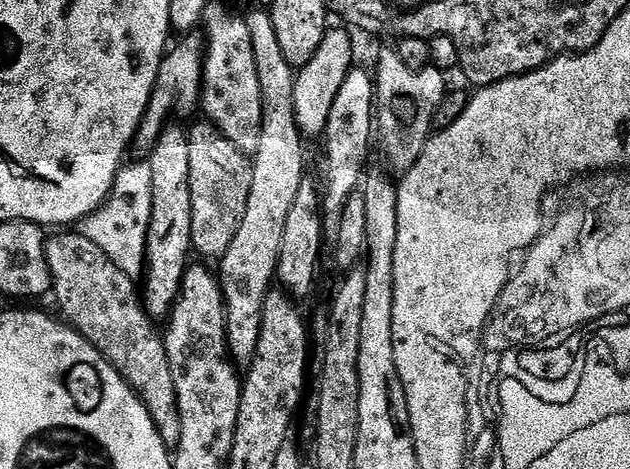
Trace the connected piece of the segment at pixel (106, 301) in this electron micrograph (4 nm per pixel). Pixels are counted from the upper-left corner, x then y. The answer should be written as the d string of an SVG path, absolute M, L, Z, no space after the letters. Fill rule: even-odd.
M62 231L59 237L51 236L46 242L46 262L52 278L52 297L62 308L61 316L77 329L99 354L110 360L109 364L122 374L127 386L135 389L137 396L150 412L154 426L158 429L163 443L168 447L177 446L180 439L180 411L176 403L176 387L172 383L172 367L168 367L166 342L163 334L154 330L155 322L142 303L135 280L121 272L103 253L96 243L83 237L78 231Z

